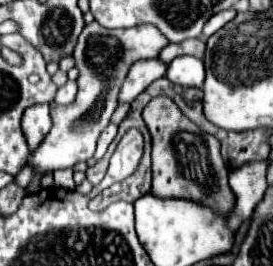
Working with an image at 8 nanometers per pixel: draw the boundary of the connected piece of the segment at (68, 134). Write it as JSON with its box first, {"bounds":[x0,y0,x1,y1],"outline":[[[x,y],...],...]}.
{"bounds":[26,22,168,194],"outline":[[[98,22],[84,26],[78,38],[78,44],[74,48],[76,68],[80,70],[76,80],[78,96],[68,106],[56,106],[56,104],[52,106],[54,126],[46,134],[42,144],[32,152],[28,162],[34,170],[34,178],[26,188],[28,194],[34,194],[40,190],[40,186],[36,184],[40,184],[42,174],[54,172],[60,168],[72,168],[76,162],[86,162],[94,156],[98,136],[108,126],[110,116],[118,106],[118,92],[124,84],[124,78],[130,66],[138,60],[156,58],[166,44],[168,44],[166,36],[156,26],[150,26],[150,24],[136,26],[136,28],[118,28],[118,30],[108,30]]]}

